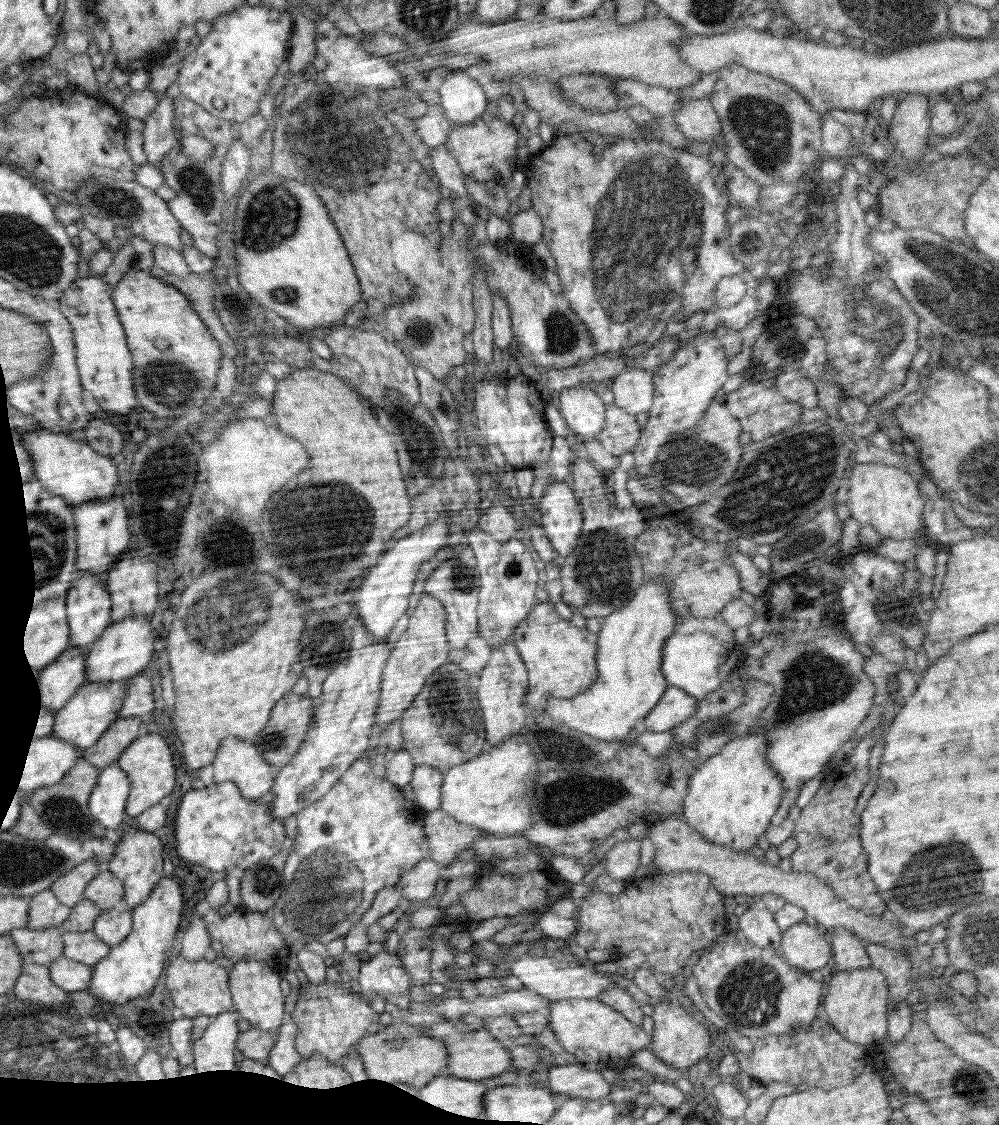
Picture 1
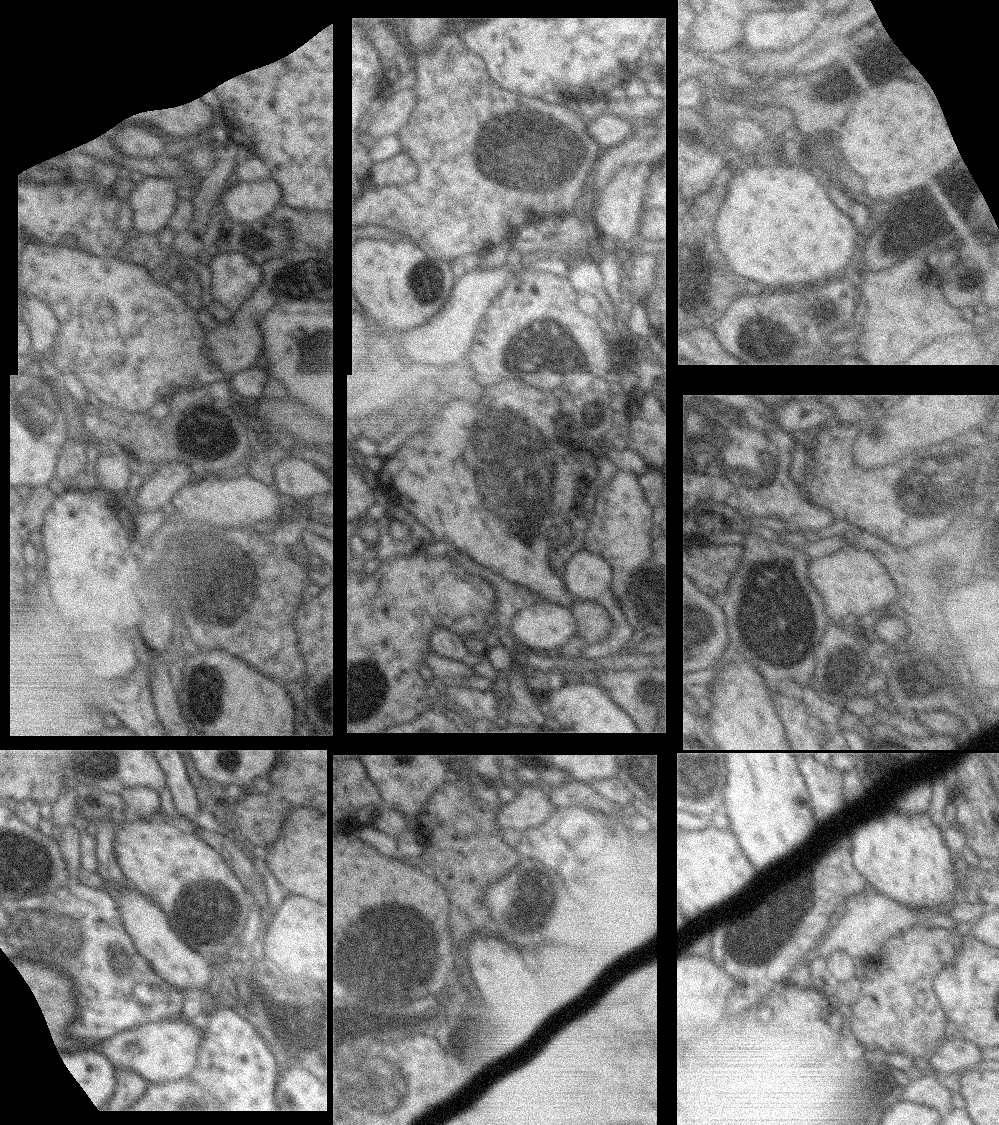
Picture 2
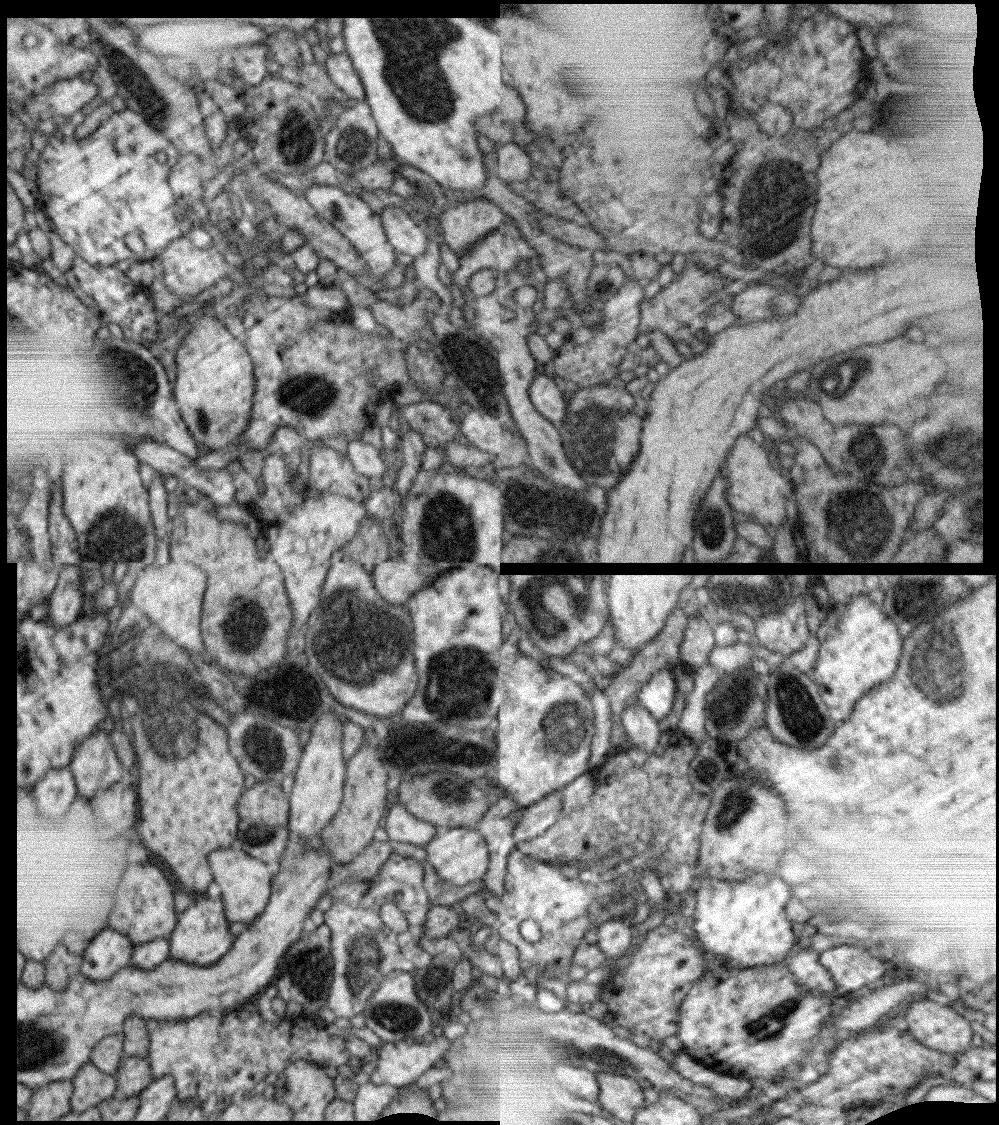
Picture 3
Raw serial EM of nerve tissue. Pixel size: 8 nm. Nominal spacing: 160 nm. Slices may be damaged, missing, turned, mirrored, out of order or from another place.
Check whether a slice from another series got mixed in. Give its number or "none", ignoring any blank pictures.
none

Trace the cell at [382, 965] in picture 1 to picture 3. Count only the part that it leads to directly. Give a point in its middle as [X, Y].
[399, 1064]

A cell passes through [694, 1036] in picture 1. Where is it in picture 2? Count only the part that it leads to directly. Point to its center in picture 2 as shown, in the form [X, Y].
[995, 1101]

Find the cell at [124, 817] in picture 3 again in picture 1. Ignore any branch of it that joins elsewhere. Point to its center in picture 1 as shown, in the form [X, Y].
[139, 702]

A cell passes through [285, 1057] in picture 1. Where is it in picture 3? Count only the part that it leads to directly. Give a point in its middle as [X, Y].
[370, 1100]

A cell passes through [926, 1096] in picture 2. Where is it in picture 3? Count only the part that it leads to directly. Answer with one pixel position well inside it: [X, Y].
[621, 1095]

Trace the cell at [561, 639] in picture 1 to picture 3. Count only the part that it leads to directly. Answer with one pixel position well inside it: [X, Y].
[536, 738]

